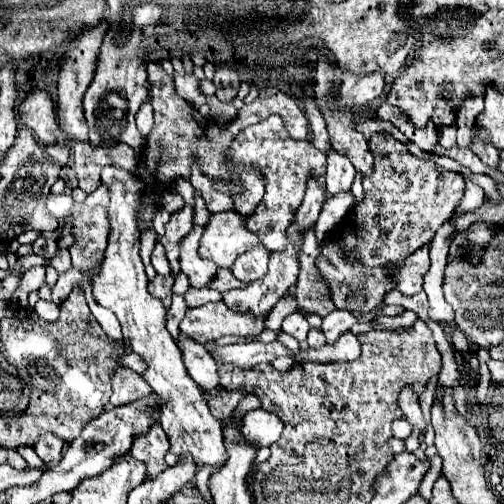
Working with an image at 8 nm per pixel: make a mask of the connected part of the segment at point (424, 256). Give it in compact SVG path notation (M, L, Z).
M429 246L409 254L401 266L385 266L385 270L401 294L413 296L421 292L423 274L429 270Z

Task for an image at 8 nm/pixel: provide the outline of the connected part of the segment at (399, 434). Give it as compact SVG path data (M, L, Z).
M401 418L397 422L393 422L393 436L399 440L405 440L411 434L411 424L407 422L407 418Z

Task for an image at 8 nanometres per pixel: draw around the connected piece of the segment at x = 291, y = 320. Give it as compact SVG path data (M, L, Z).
M293 312L283 320L283 332L291 334L293 338L297 338L299 342L303 342L307 338L309 332L309 322L305 318L305 314L301 312Z

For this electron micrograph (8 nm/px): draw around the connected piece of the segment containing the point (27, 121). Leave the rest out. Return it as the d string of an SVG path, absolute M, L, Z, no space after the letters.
M33 90L27 94L23 104L19 106L21 122L33 130L37 140L45 146L57 144L59 140L59 124L53 108L53 100L45 90Z

